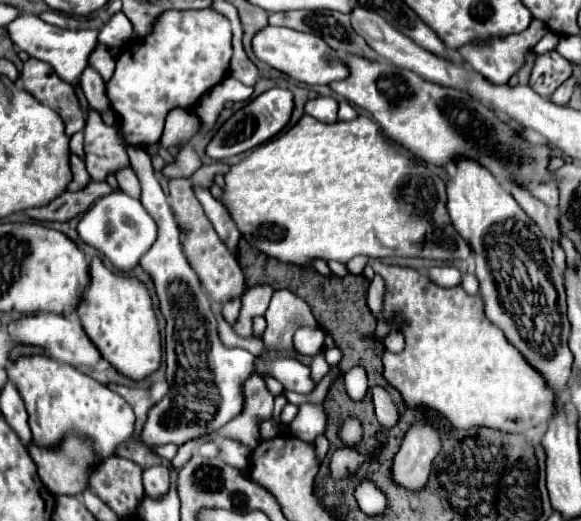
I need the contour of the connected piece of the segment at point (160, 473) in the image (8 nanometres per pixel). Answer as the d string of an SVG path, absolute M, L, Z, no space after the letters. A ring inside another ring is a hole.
M151 466L143 472L143 486L147 496L161 496L169 490L169 470L165 466Z

